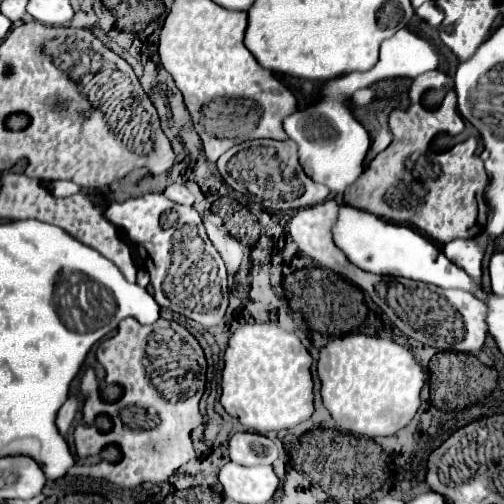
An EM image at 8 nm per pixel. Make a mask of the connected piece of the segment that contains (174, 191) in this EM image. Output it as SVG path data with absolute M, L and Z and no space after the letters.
M170 184L166 186L164 190L164 196L166 198L172 198L174 202L180 202L180 204L194 204L196 198L190 194L190 190L182 184Z

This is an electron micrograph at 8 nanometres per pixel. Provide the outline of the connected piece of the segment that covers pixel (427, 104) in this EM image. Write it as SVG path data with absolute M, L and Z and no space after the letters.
M432 70L414 78L410 92L410 108L400 110L394 108L390 112L388 124L392 132L392 142L386 150L382 150L368 168L360 174L356 184L348 186L344 192L344 202L368 210L380 218L386 218L396 224L408 224L434 240L436 244L446 244L454 238L472 238L486 224L486 198L484 188L488 186L488 176L482 160L476 156L478 140L466 134L466 124L456 108L456 92L454 82L440 70Z

